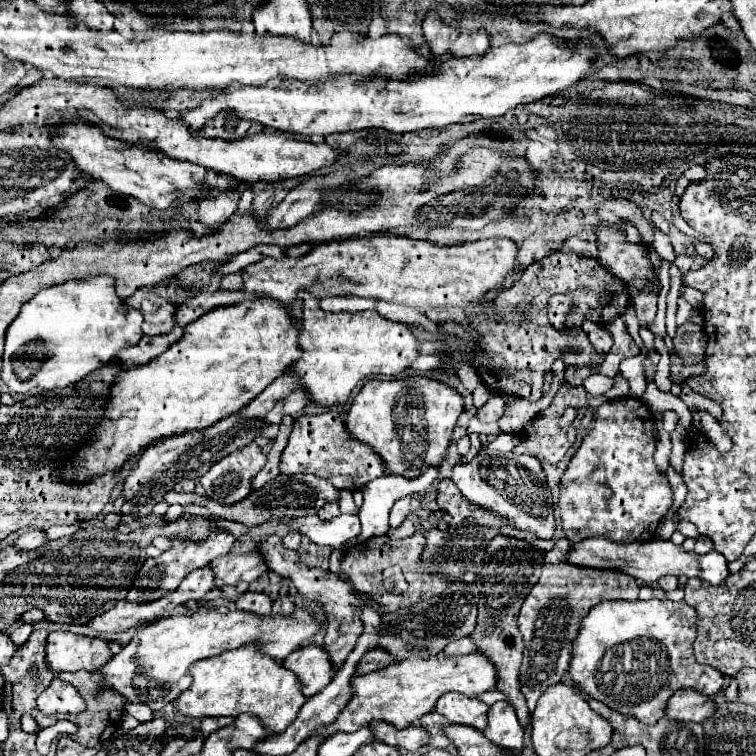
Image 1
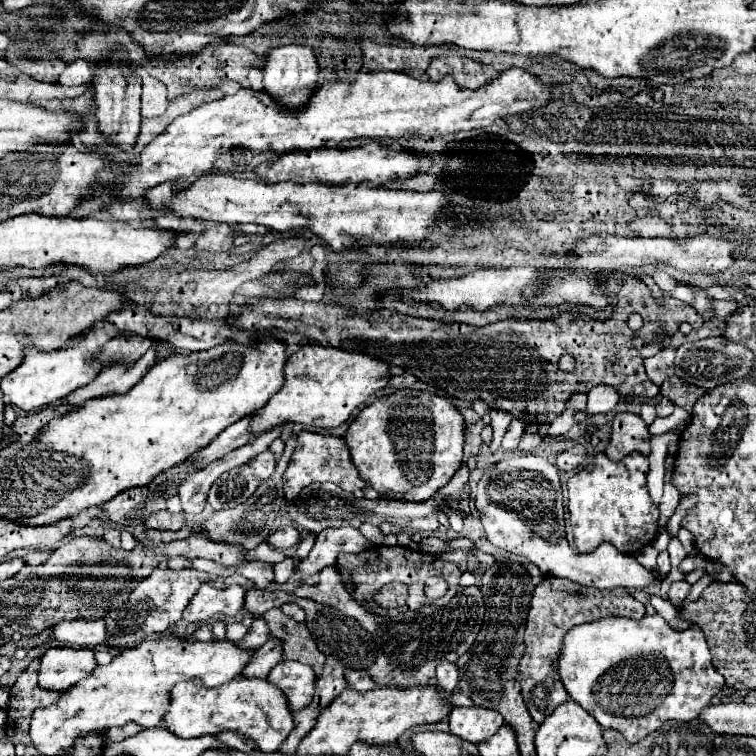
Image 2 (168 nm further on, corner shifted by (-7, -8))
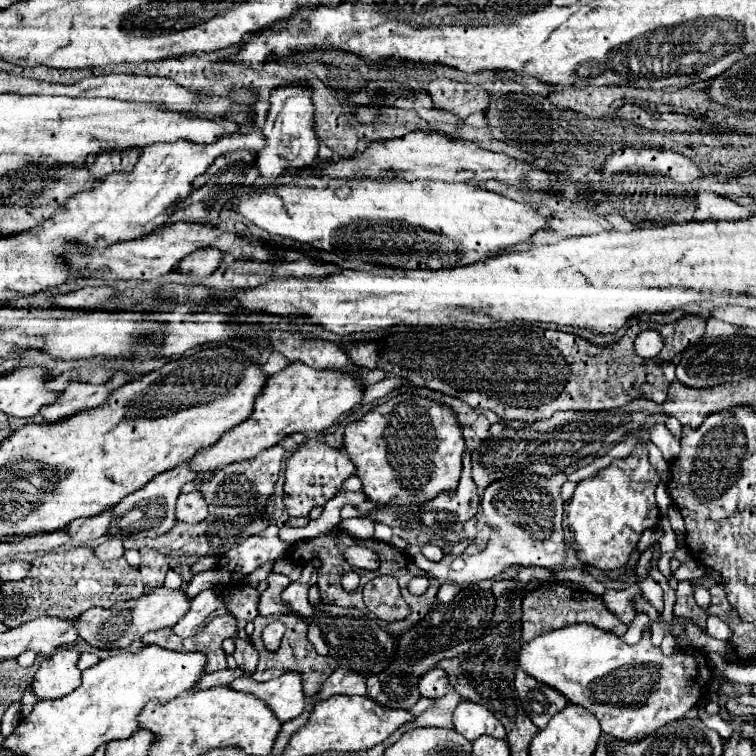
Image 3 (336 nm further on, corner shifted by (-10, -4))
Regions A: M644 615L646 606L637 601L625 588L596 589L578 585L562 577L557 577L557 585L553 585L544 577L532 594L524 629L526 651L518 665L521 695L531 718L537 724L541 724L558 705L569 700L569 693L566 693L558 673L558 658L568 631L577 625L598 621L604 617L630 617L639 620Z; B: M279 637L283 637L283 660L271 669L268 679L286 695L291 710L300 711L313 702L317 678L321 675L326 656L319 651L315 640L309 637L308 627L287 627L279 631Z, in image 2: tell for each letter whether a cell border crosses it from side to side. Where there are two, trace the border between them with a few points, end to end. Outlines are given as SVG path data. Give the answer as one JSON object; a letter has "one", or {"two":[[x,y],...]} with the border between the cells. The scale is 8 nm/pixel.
{"A":"one","B":{"two":[[283,660],[294,659],[304,662],[318,675]]}}

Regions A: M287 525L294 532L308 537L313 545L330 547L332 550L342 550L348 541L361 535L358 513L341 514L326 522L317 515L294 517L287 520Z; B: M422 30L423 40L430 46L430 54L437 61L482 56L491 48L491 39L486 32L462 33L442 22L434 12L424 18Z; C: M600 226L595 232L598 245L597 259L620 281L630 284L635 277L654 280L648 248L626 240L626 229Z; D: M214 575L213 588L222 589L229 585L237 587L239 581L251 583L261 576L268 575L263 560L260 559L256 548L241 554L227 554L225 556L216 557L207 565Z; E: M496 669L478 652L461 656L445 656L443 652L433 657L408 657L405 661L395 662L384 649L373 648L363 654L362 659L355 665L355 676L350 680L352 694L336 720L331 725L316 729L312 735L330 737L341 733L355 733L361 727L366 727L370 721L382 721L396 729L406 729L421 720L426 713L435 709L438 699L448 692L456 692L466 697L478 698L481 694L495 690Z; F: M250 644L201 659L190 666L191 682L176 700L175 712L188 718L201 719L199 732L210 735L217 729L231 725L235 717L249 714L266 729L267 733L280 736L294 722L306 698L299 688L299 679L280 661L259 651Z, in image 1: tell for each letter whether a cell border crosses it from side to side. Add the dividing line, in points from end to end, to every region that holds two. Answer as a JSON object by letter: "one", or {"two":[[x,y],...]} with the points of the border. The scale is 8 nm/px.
{"A":"one","B":"one","C":"one","D":"one","E":{"two":[[393,660],[382,668],[355,676]]},"F":{"two":[[234,718],[230,715],[221,715],[206,716],[202,720]]}}

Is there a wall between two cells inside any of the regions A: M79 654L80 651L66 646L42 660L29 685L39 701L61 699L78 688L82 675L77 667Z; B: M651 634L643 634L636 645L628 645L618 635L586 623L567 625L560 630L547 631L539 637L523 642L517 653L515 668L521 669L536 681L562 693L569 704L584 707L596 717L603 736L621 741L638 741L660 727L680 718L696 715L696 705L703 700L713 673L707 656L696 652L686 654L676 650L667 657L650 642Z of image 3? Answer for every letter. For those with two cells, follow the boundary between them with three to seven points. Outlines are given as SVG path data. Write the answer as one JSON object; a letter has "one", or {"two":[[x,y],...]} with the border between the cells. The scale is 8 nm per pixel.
{"A":"one","B":"one"}

